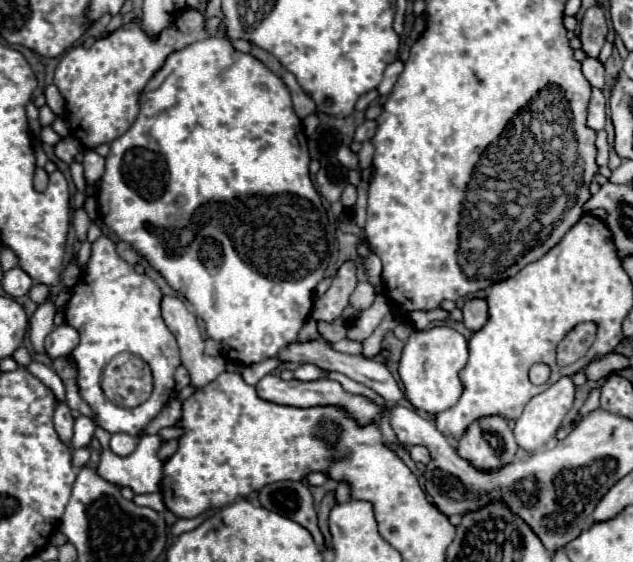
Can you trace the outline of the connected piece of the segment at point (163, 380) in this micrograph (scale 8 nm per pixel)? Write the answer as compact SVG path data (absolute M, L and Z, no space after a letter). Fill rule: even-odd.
M101 235L93 243L93 255L85 269L85 275L73 287L71 301L65 309L65 321L81 335L79 345L71 353L77 365L77 383L81 397L91 407L95 425L109 433L129 433L133 437L141 437L145 427L157 417L157 413L165 407L169 395L173 393L173 375L181 361L177 341L165 327L161 317L161 299L163 293L157 283L147 275L137 275L135 269L117 255L115 243L109 237ZM123 351L139 355L141 359L145 359L145 363L149 363L153 371L153 393L151 399L143 403L143 407L117 407L115 403L105 399L105 393L101 389L101 373L105 365Z

